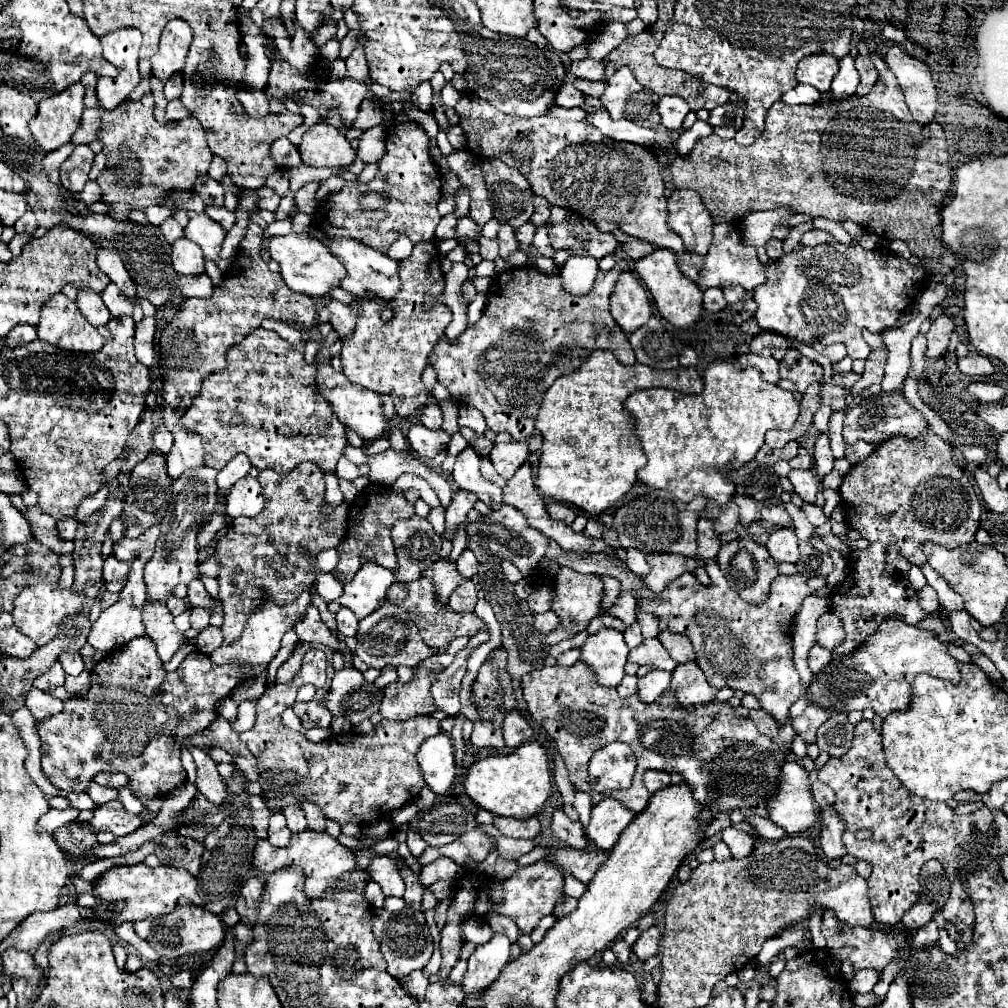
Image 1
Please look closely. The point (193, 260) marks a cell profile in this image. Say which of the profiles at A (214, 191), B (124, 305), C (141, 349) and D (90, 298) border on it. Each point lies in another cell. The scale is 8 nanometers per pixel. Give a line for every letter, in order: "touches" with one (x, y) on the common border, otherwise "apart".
A: apart
B: apart
C: apart
D: apart

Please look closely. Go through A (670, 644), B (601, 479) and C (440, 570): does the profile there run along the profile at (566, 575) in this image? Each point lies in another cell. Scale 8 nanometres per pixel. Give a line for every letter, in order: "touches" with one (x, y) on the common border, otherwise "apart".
A: apart
B: apart
C: apart

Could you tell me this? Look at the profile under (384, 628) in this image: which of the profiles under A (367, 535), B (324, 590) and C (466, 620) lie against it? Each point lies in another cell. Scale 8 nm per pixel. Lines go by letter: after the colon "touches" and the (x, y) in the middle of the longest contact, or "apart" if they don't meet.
A: apart
B: apart
C: touches (413, 623)

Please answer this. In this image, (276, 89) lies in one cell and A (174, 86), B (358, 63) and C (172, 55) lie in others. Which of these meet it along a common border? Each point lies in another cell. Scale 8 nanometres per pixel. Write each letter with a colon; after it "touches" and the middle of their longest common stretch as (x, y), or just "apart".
A: apart
B: touches (356, 80)
C: apart

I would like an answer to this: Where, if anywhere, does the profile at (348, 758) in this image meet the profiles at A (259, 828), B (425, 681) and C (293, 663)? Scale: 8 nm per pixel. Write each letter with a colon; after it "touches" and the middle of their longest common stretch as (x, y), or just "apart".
A: touches (266, 803)
B: touches (405, 720)
C: touches (301, 663)

